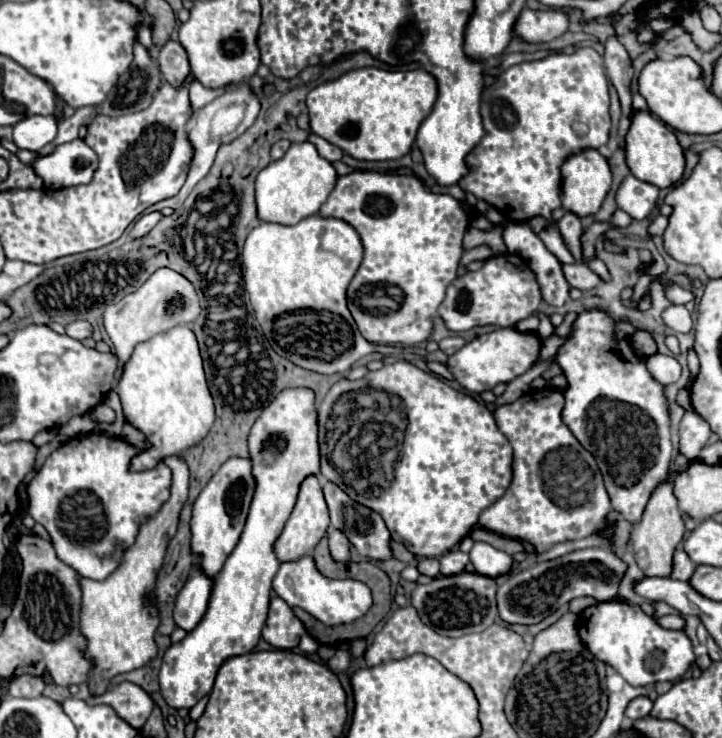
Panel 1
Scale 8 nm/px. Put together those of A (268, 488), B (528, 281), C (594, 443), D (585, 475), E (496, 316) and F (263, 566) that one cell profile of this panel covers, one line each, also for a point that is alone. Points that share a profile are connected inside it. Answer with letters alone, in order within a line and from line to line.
A F
B E
C
D

